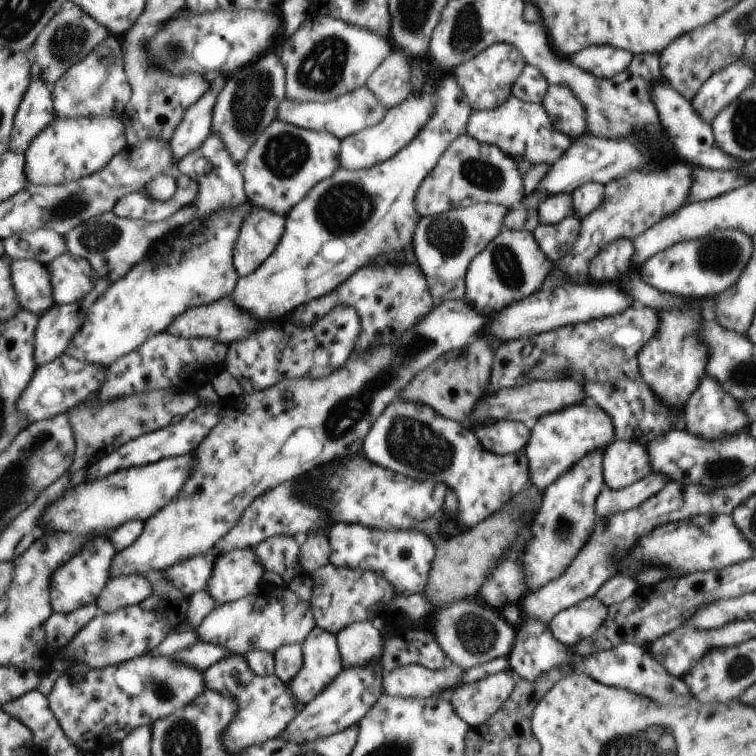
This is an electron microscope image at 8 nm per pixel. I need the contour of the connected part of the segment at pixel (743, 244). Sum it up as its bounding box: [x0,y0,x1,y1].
[639,229,752,298]

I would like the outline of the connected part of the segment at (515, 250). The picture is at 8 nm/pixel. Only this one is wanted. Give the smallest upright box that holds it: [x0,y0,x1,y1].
[462,228,552,315]

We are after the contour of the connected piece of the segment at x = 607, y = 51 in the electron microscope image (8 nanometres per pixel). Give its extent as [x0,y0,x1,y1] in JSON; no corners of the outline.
[571,46,633,78]

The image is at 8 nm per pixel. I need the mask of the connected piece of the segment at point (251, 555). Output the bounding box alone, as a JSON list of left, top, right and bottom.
[207,548,266,605]

